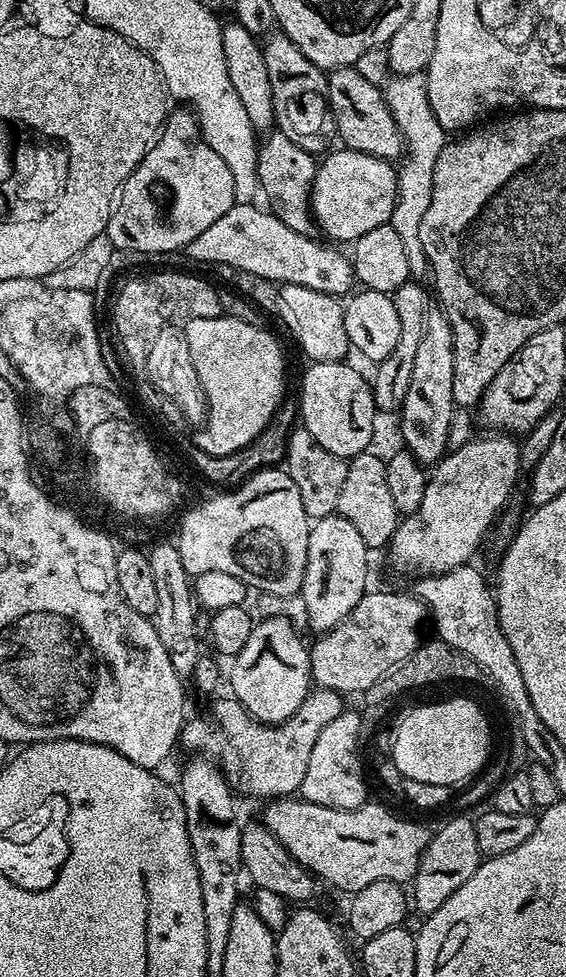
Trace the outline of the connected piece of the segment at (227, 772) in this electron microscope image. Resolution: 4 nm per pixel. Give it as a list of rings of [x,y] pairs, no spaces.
[[[316,688],[309,691],[308,697],[281,724],[264,724],[256,720],[246,711],[237,700],[227,698],[220,700],[212,708],[212,720],[200,716],[197,720],[189,719],[180,732],[179,743],[184,744],[192,754],[203,754],[220,765],[229,784],[240,788],[248,796],[264,796],[263,798],[288,798],[299,793],[302,778],[306,778],[306,766],[310,762],[310,754],[314,750],[314,742],[318,742],[318,734],[324,727],[334,722],[346,710],[345,697],[334,690]]]

